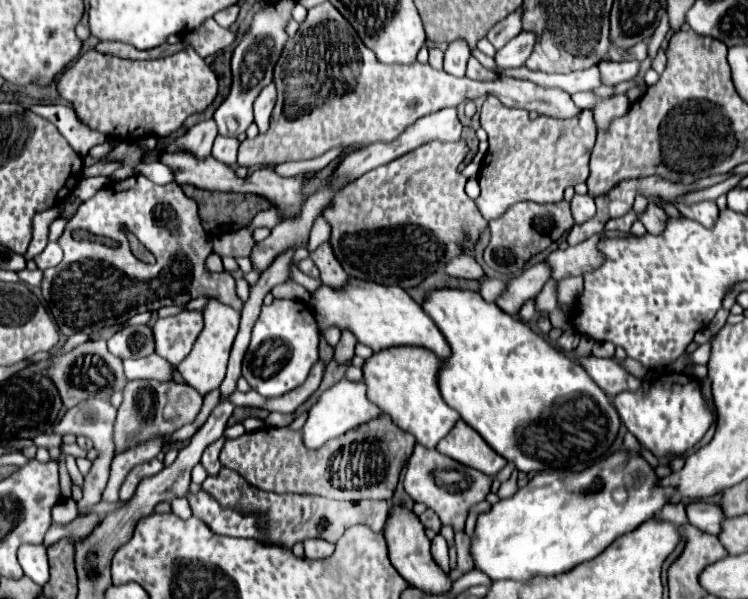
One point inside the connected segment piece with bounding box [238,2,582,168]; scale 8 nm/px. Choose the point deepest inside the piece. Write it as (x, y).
(332, 92)

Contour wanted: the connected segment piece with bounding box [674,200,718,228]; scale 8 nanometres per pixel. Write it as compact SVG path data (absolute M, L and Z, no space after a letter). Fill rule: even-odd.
M710 200L698 202L698 204L680 204L680 202L676 202L674 206L678 208L678 212L680 212L682 216L692 218L692 220L696 220L696 222L708 226L708 228L710 228L710 226L716 222L716 218L718 218L718 206L716 206L716 202L710 202Z

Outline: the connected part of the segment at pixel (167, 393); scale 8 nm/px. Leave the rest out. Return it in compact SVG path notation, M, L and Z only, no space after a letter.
M132 380L124 388L124 402L118 408L116 424L114 424L114 444L116 452L122 452L134 446L140 440L148 440L154 436L166 436L178 430L182 424L190 424L196 420L203 405L203 396L192 390L188 384L158 382L158 380Z

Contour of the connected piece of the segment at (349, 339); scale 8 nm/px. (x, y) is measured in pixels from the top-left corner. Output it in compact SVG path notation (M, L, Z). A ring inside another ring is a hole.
M342 330L342 338L338 342L338 346L334 348L334 358L344 364L346 360L350 360L354 356L354 346L358 344L358 340L352 336L352 332L346 332Z

